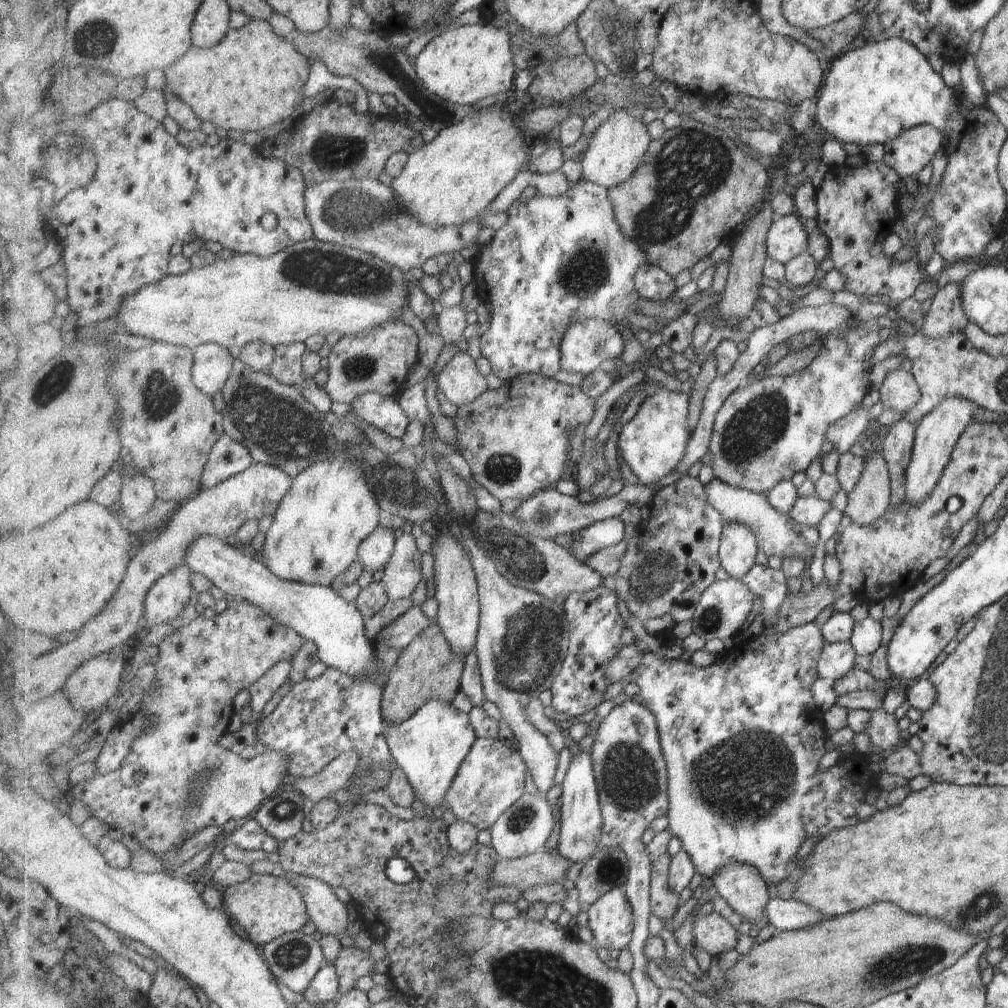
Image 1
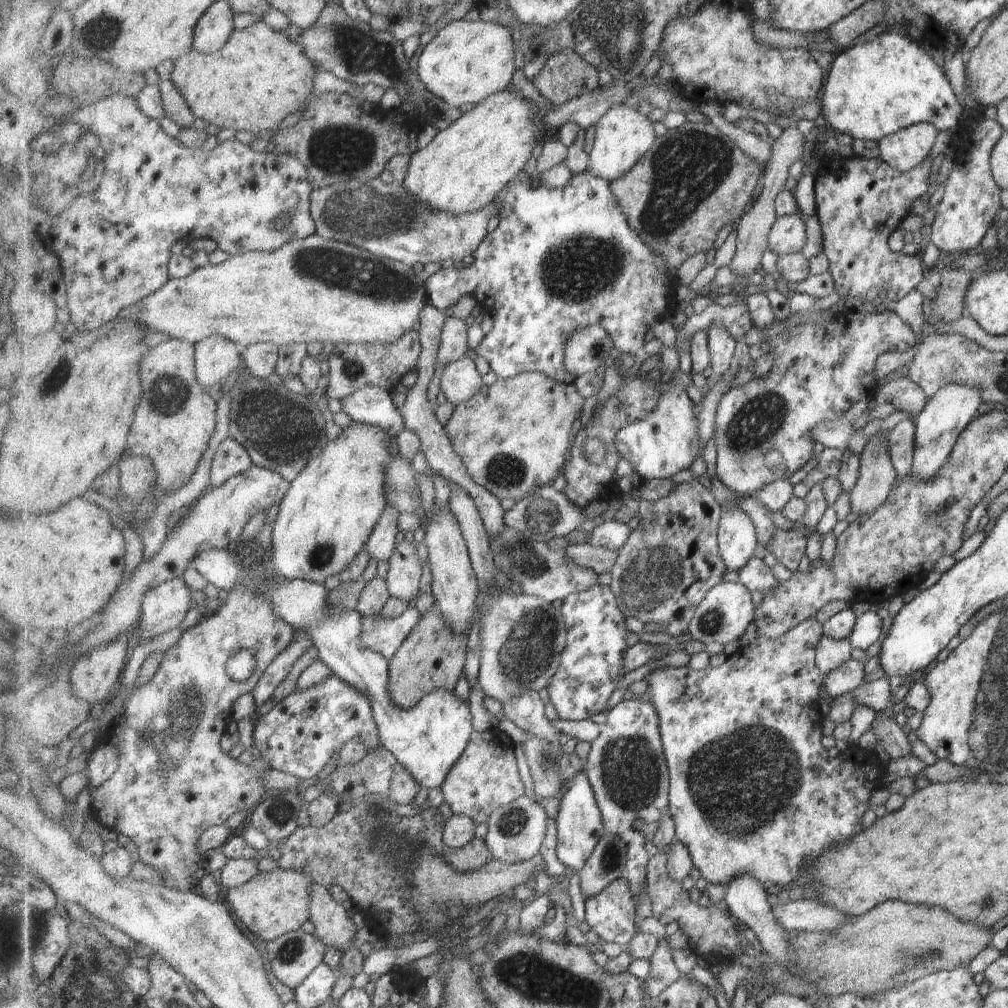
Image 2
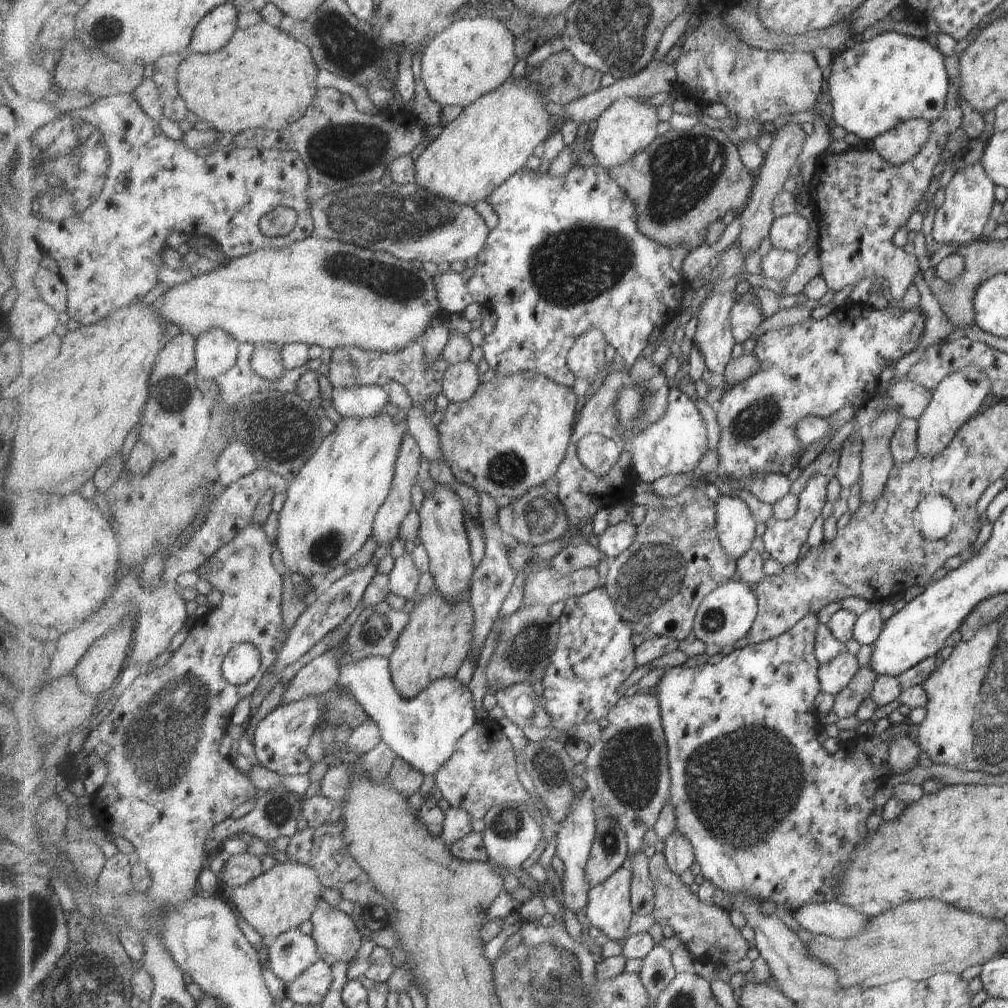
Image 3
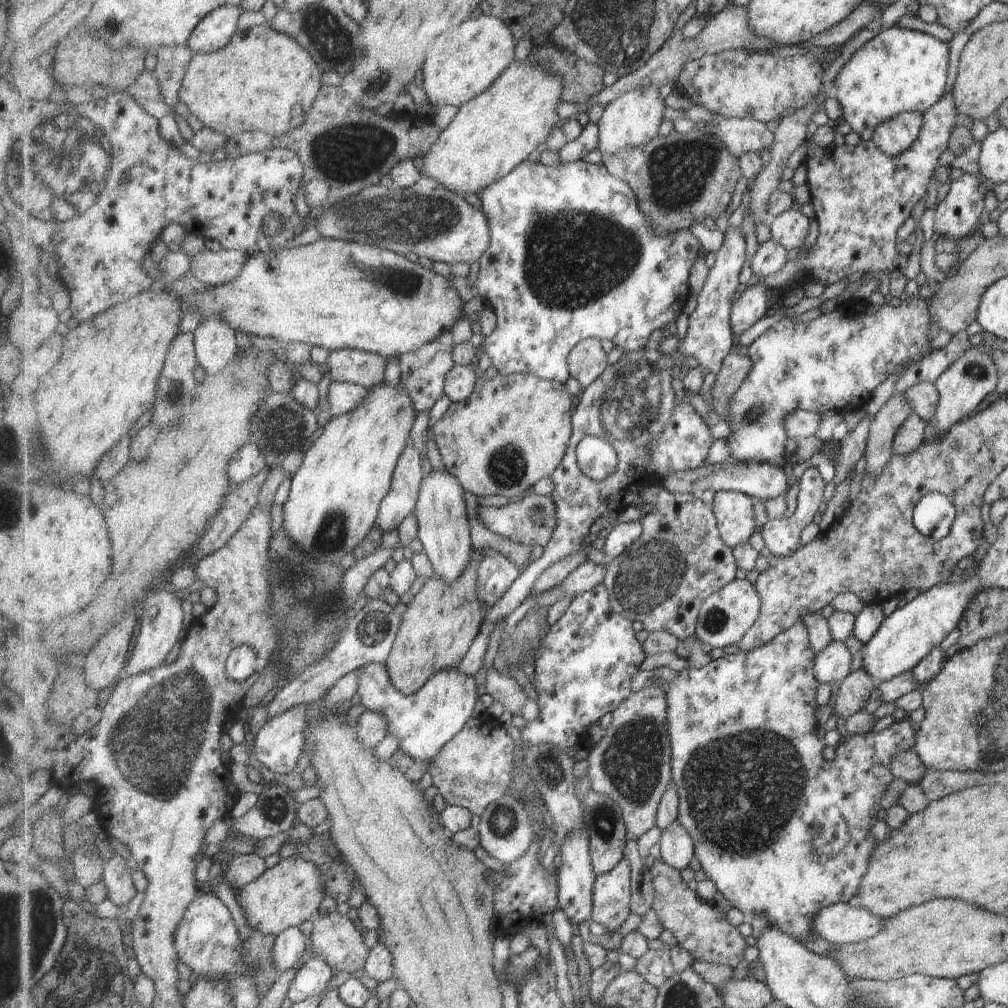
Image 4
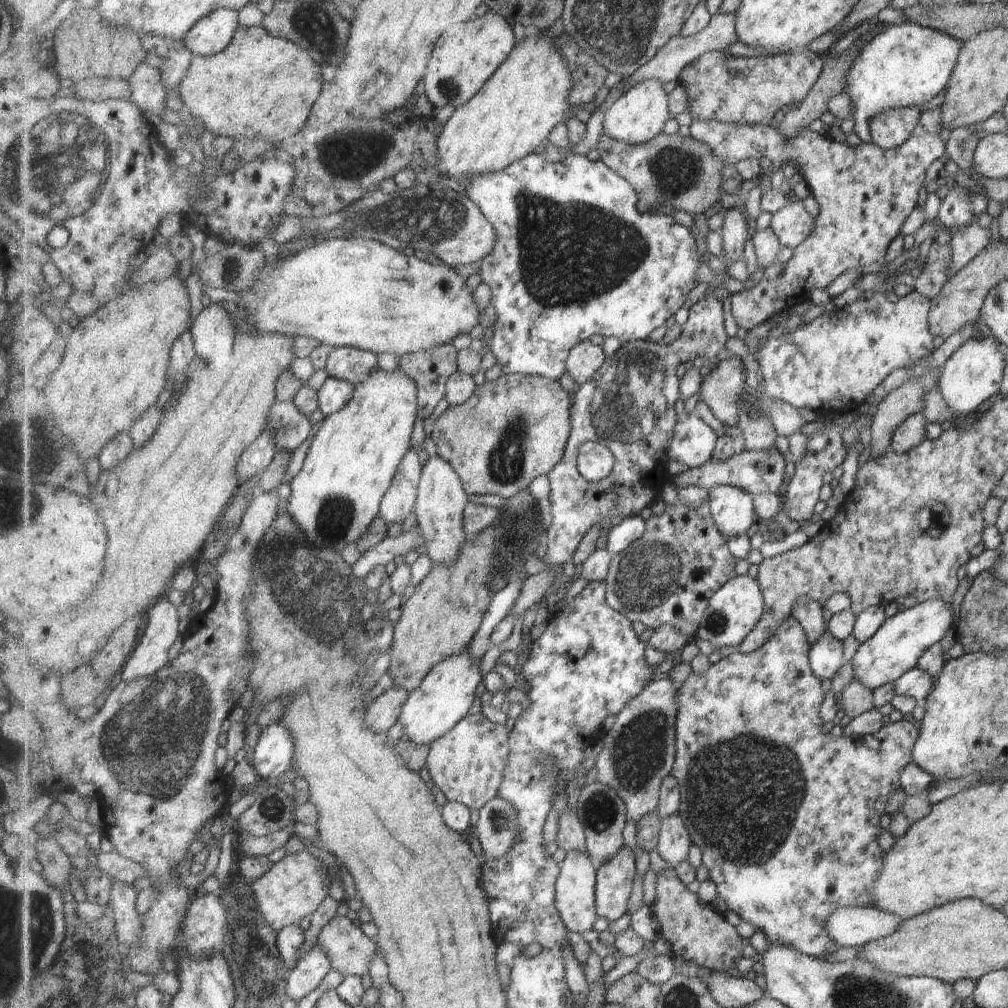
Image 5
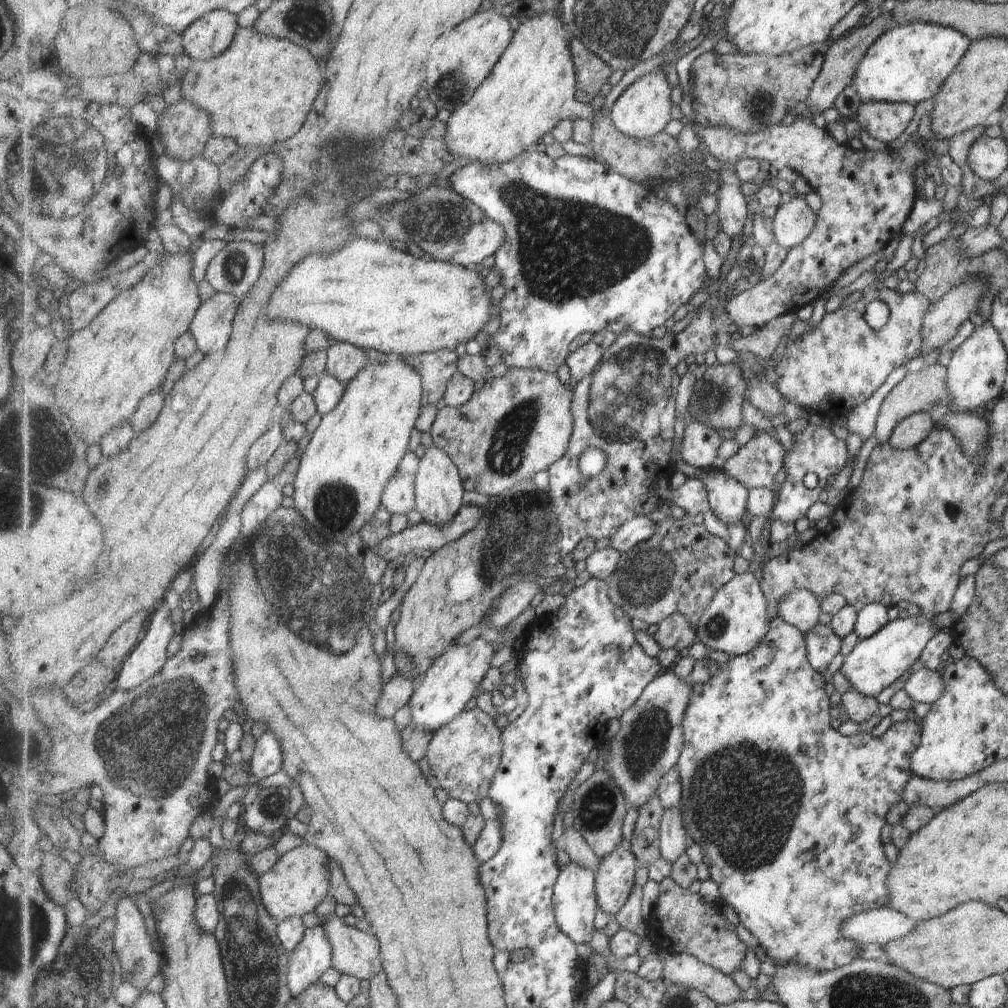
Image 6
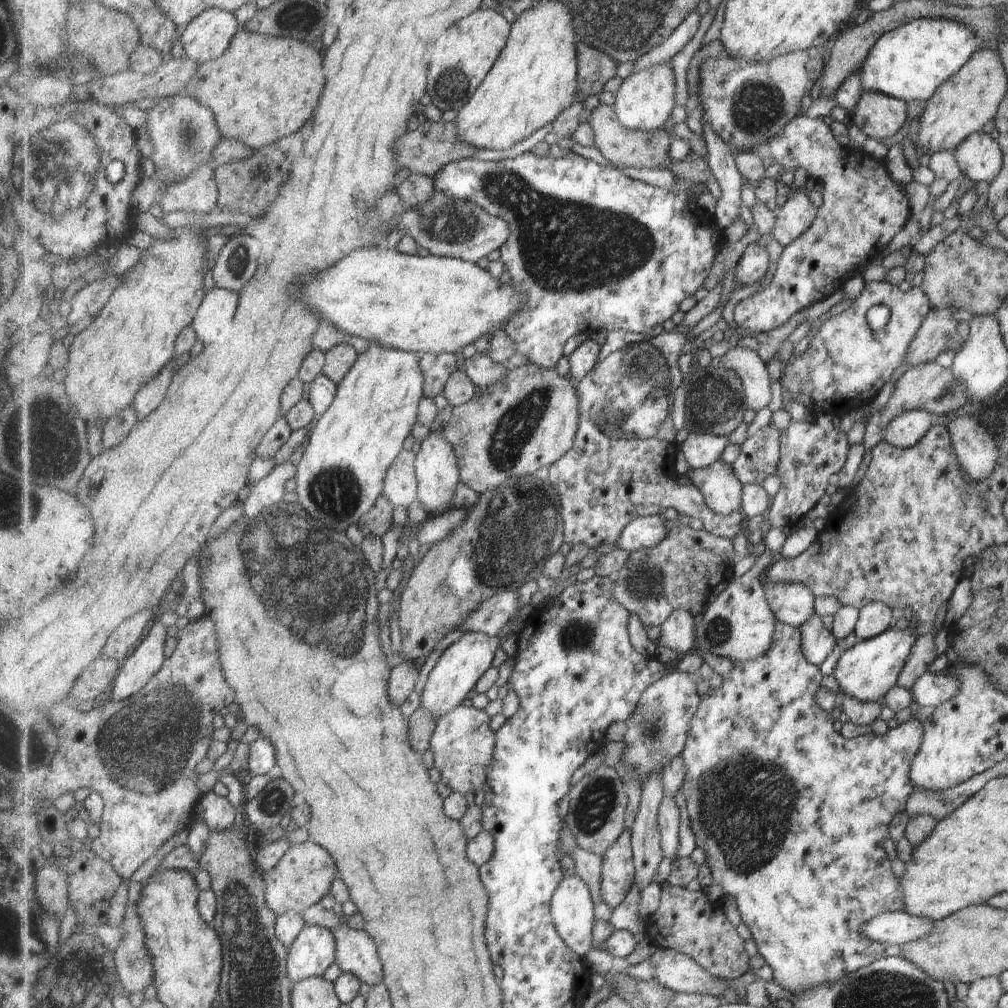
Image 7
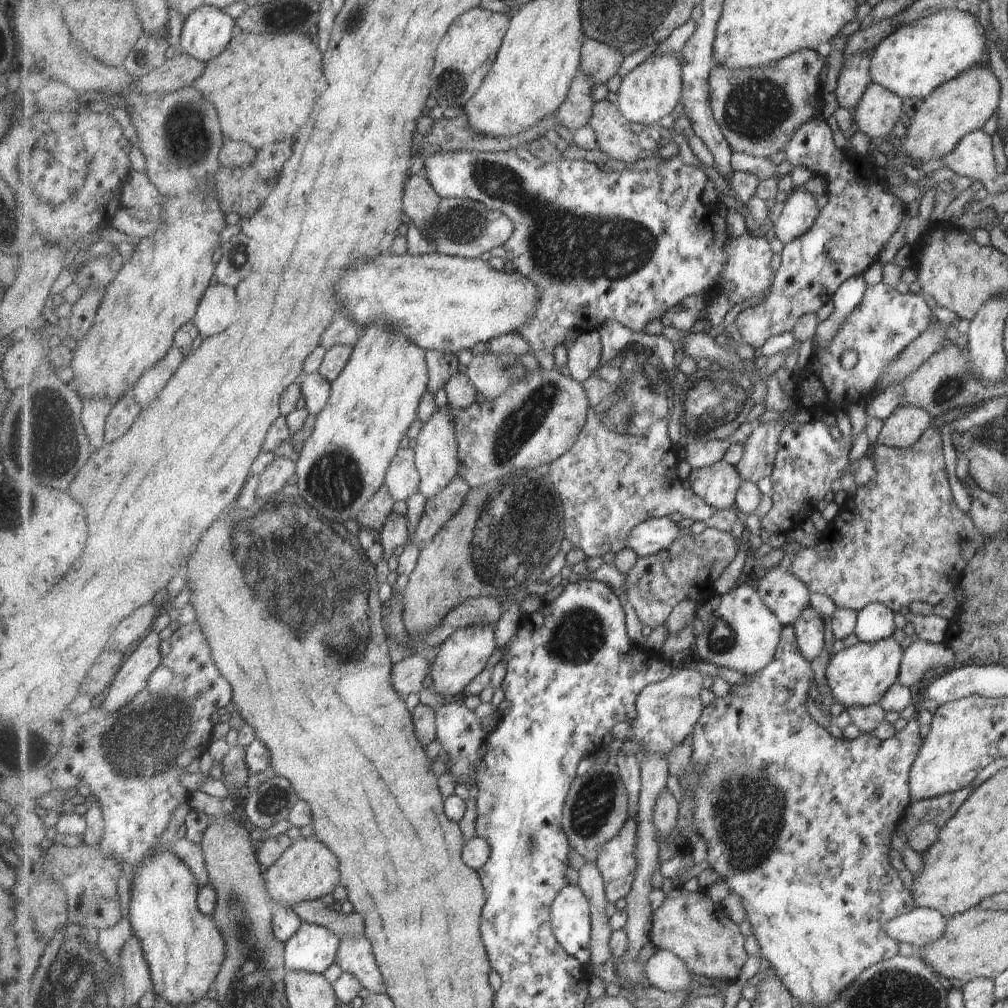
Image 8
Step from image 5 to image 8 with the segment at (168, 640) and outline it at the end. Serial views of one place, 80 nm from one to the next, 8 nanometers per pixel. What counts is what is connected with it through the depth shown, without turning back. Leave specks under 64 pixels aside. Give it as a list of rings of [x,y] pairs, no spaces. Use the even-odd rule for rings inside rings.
[[[155,630],[151,631],[149,636],[139,644],[139,648],[124,661],[122,670],[111,684],[102,707],[110,712],[122,710],[123,706],[128,706],[143,693],[143,690],[147,689],[151,676],[163,662],[161,638],[158,633]]]

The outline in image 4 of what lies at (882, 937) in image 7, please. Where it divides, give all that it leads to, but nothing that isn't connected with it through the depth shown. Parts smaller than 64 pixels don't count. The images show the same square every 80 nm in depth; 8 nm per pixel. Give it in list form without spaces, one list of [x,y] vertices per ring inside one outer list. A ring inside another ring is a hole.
[[[835,903],[822,908],[814,918],[814,930],[817,936],[827,940],[829,945],[855,944],[874,937],[883,930],[884,920],[865,907],[853,903]]]

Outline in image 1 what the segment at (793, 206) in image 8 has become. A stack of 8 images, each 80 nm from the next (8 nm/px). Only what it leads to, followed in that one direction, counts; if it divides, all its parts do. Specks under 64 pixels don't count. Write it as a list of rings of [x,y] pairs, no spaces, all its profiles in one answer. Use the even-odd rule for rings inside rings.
[[[798,214],[777,218],[766,240],[768,254],[784,265],[795,257],[804,255],[809,248],[809,240],[803,225]]]

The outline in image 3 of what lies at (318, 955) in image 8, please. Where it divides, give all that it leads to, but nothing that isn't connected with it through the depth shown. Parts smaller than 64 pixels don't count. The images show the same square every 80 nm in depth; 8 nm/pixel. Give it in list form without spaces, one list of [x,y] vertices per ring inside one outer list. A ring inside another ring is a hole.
[[[317,961],[303,971],[287,988],[285,996],[297,1004],[321,1004],[330,991],[335,969]]]

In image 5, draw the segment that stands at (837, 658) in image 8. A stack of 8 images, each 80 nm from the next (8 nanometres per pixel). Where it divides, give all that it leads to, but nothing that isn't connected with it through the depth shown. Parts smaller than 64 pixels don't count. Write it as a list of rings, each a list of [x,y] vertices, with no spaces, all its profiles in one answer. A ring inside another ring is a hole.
[[[929,599],[886,618],[865,642],[860,643],[850,658],[852,678],[873,690],[893,684],[904,672],[915,668],[921,653],[943,638],[949,628],[954,627],[948,606],[949,601],[944,603],[942,599]]]

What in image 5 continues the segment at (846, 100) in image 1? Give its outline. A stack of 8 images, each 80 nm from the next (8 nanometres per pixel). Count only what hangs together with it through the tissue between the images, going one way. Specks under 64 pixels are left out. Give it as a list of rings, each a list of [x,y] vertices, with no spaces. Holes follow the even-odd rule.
[[[915,23],[887,25],[852,60],[845,86],[852,104],[854,133],[862,143],[871,142],[869,120],[884,110],[915,107],[917,110],[947,84],[961,43],[943,31]]]

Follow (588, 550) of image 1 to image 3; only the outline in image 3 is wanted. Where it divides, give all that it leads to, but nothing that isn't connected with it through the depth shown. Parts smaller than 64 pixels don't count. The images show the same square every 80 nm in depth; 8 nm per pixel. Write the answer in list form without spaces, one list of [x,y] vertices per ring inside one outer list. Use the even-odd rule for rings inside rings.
[[[623,521],[608,528],[599,536],[599,547],[608,558],[617,558],[634,544],[638,536],[638,527],[629,521]]]

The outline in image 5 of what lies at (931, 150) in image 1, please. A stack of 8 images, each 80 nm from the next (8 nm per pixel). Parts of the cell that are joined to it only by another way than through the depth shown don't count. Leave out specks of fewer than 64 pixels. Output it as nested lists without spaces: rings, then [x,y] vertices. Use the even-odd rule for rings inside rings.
[[[899,107],[873,115],[869,120],[871,142],[883,150],[899,146],[911,134],[919,115],[915,107]]]

